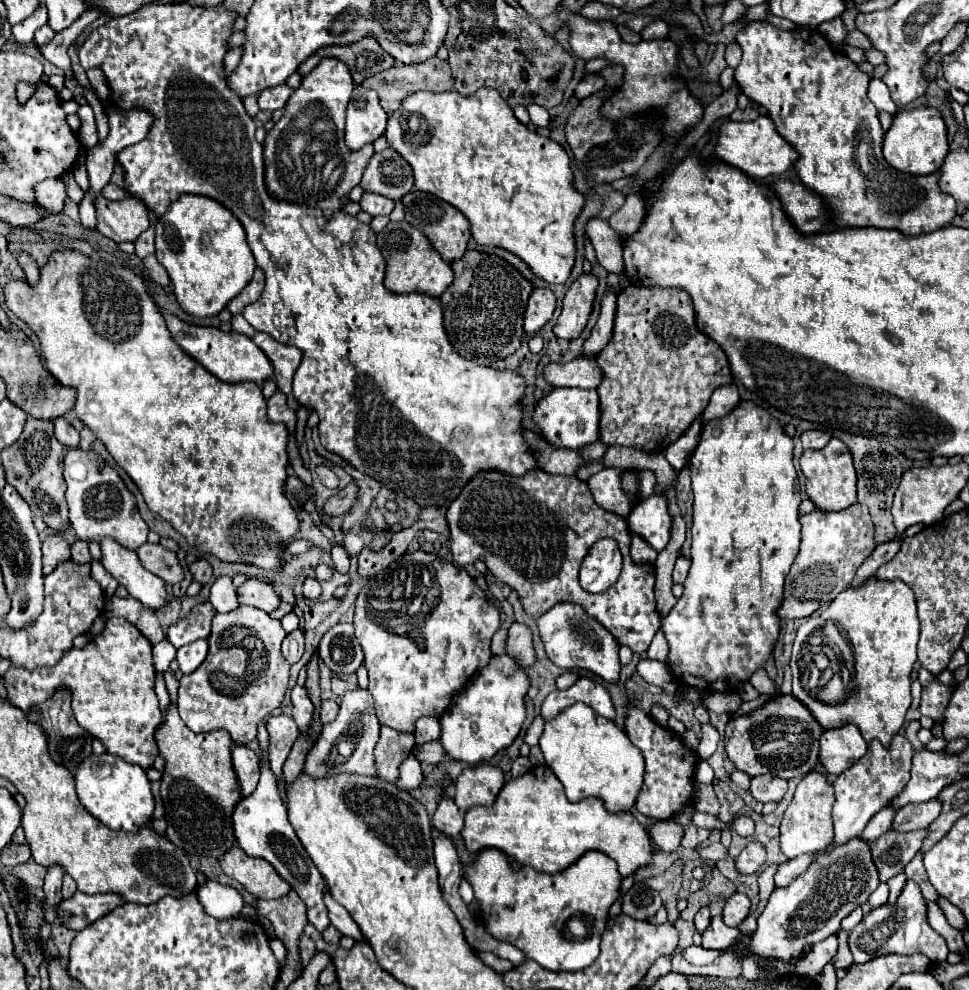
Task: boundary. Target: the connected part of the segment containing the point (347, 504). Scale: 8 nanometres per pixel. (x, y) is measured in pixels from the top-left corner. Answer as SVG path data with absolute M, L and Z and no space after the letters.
M356 481L348 483L342 491L338 491L338 495L334 495L332 499L326 501L324 511L326 511L328 515L332 515L332 517L342 515L342 513L348 513L348 511L352 509L354 501L358 499L358 491L360 491L360 487L356 485Z

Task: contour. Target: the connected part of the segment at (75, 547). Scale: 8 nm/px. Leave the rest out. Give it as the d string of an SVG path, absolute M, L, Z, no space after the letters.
M72 543L70 545L70 555L78 564L91 563L93 560L88 553L88 543Z

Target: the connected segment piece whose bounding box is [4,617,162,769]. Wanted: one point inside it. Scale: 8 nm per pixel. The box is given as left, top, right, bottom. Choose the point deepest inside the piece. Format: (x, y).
(111, 680)

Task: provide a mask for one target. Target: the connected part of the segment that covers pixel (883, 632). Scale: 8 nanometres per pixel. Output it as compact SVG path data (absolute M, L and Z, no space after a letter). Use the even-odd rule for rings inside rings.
M868 577L862 585L842 591L830 603L830 607L820 613L820 617L808 617L800 625L794 637L794 649L792 649L792 659L790 659L792 695L800 699L812 711L812 715L824 729L854 723L858 725L866 741L878 739L884 747L888 747L892 735L898 733L900 727L904 725L906 711L912 703L910 673L912 673L912 665L916 663L918 635L920 635L920 629L918 629L918 617L916 617L914 591L906 587L906 583L900 579L882 581L876 577ZM822 645L828 645L834 651L834 657L838 661L834 663L834 677L830 685L826 687L818 687L818 677L822 675L822 671L814 663L814 655L822 653L820 651Z

